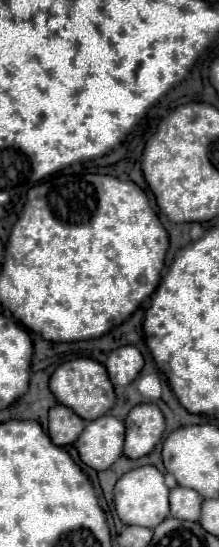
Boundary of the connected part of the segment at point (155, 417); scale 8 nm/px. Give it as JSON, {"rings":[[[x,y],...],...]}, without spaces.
{"rings":[[[144,403],[136,405],[128,413],[124,425],[126,425],[124,455],[130,459],[138,459],[148,455],[154,449],[154,445],[162,439],[164,415],[156,405]]]}

